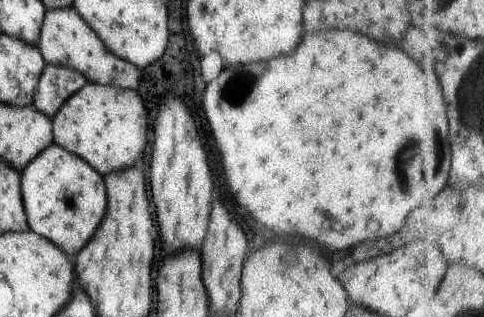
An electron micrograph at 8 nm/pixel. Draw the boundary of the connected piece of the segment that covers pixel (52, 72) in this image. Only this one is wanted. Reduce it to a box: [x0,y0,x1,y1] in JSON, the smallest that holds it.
[33,64,87,119]

